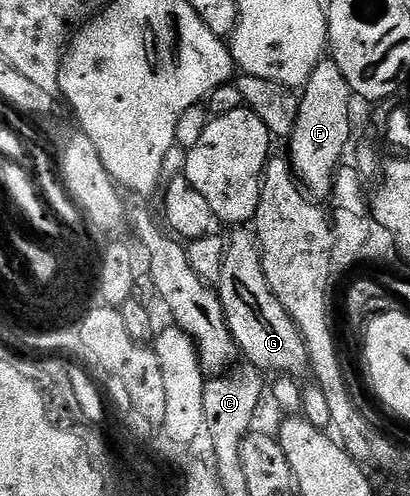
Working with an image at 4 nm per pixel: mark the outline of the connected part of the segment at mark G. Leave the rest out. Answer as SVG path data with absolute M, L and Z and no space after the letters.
M235 228L226 239L226 254L217 281L219 299L225 308L225 320L235 345L248 363L262 372L272 370L272 375L307 374L307 345L297 324L285 312L281 300L273 296L263 271L263 256L259 253L259 239L254 229Z

